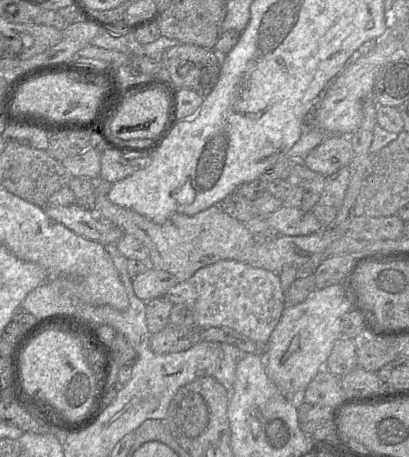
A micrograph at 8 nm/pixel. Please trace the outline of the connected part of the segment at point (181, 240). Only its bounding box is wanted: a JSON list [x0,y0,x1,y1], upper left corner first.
[95,177,254,282]

